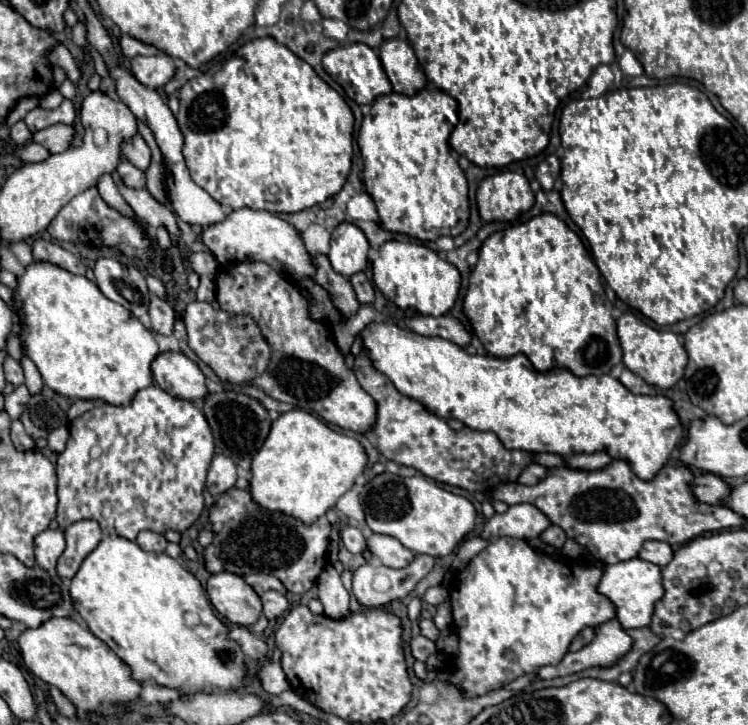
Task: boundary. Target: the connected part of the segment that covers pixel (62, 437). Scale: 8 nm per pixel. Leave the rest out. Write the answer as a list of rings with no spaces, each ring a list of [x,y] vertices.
[[[61,426],[61,428],[55,428],[49,436],[47,436],[47,442],[49,442],[49,448],[53,450],[53,452],[63,452],[65,450],[65,442],[67,442],[67,438],[69,438],[69,430],[65,428],[65,426]]]

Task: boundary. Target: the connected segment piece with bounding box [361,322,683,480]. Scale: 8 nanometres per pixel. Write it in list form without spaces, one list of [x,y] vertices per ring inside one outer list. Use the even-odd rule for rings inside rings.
[[[373,322],[361,332],[361,336],[363,348],[369,350],[373,366],[389,376],[401,394],[419,400],[429,412],[445,420],[455,418],[473,430],[495,432],[501,444],[509,450],[527,450],[535,454],[551,452],[563,458],[573,454],[607,452],[613,460],[625,460],[641,480],[653,480],[683,440],[683,424],[673,410],[671,398],[661,394],[633,394],[609,374],[579,378],[565,368],[539,372],[525,354],[513,358],[495,358],[489,354],[473,356],[449,340],[425,338],[393,322]]]

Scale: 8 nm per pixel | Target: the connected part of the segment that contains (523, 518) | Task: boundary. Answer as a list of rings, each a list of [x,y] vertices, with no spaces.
[[[515,504],[503,514],[495,514],[483,528],[483,538],[511,536],[511,538],[535,538],[551,526],[549,518],[533,504]]]

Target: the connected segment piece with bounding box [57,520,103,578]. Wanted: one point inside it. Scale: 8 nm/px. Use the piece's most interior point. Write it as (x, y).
(82, 537)

